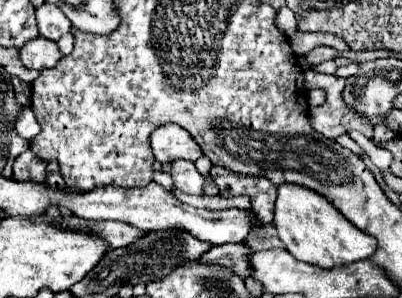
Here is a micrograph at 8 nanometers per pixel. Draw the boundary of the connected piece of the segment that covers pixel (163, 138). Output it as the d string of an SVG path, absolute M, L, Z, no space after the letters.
M178 125L158 127L150 137L150 145L156 161L160 163L170 163L176 159L196 161L202 157L202 149L192 139L192 135L186 129L180 129Z

